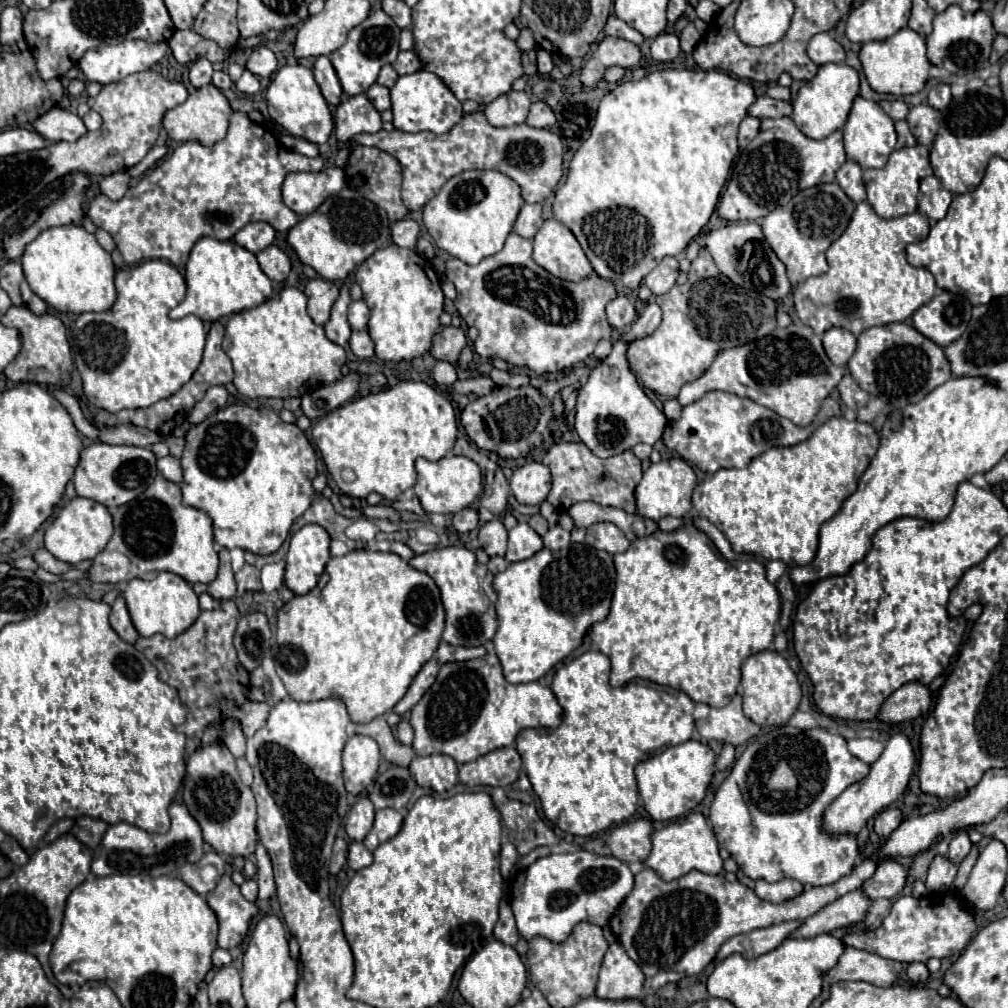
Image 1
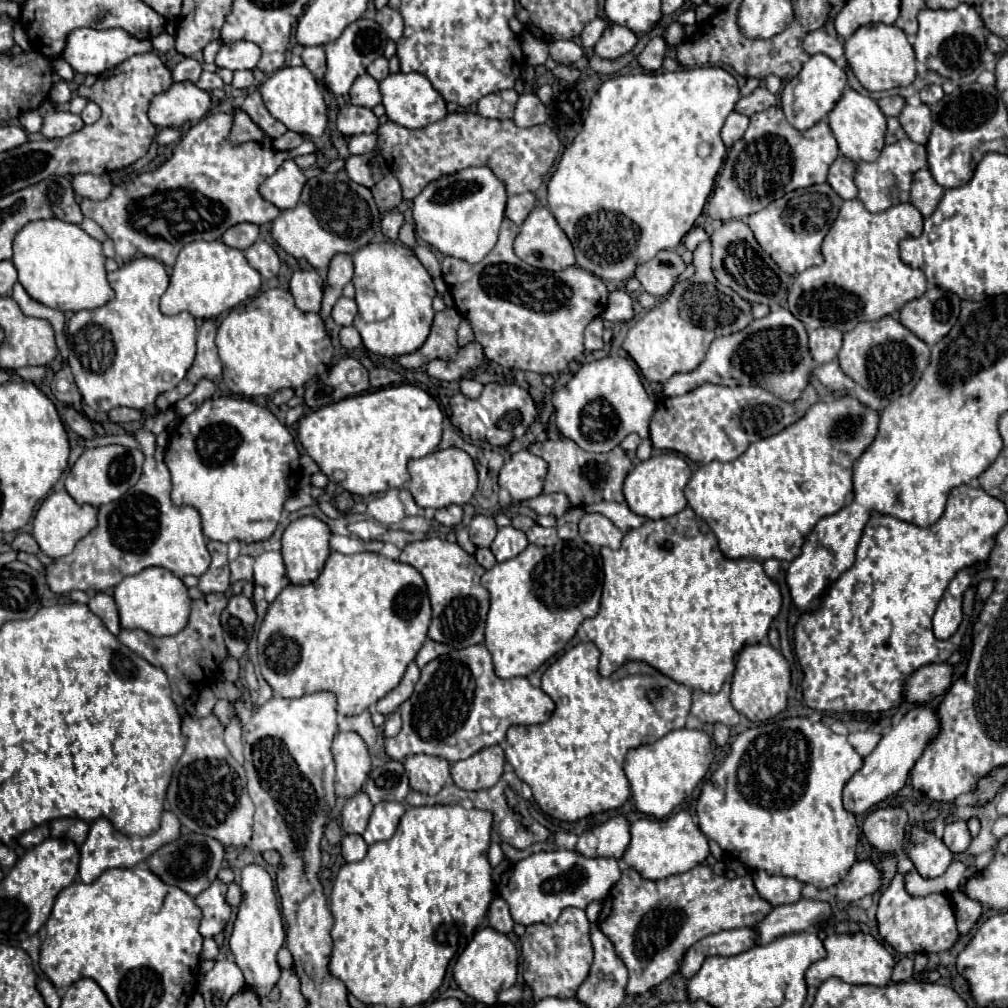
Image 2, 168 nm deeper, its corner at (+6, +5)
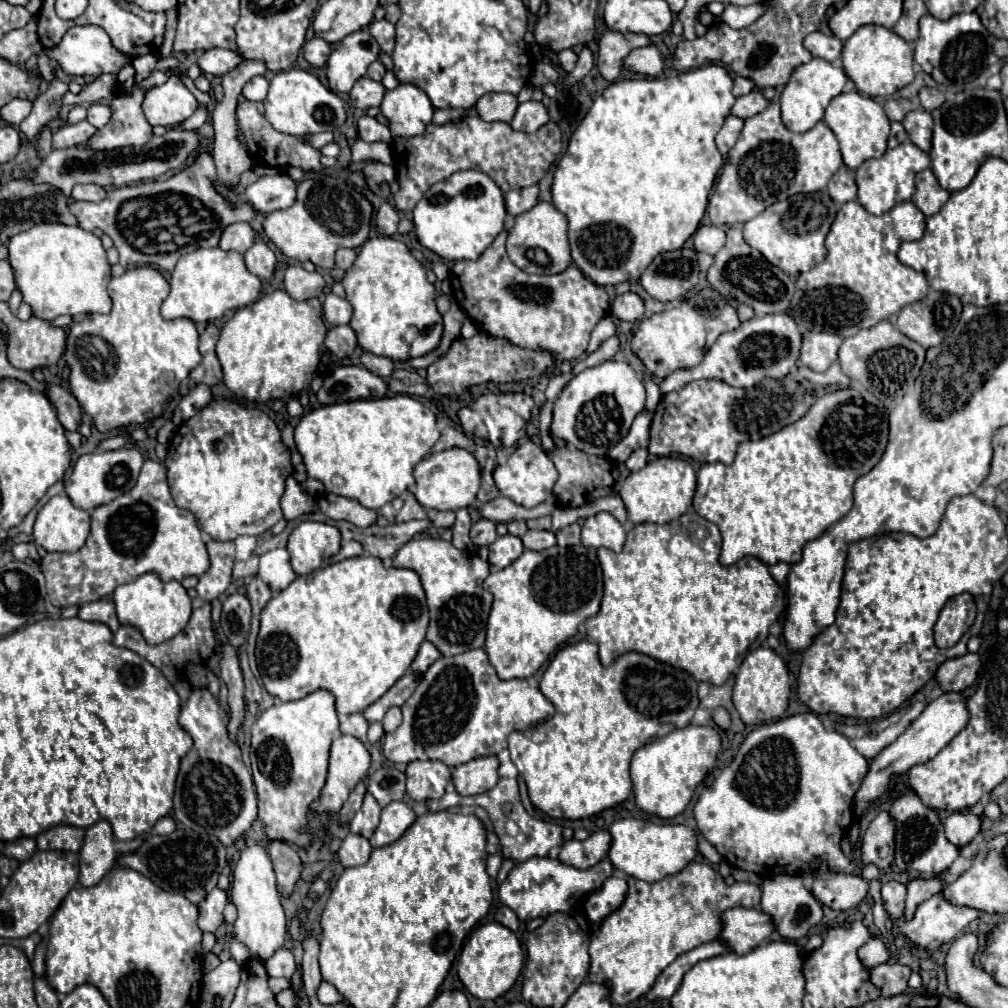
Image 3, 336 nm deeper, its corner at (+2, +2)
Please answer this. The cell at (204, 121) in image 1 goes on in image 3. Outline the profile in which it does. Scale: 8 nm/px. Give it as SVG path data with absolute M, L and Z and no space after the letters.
M171 74L165 84L145 92L141 108L151 126L173 128L173 126L179 126L195 112L197 100L181 84L179 76Z

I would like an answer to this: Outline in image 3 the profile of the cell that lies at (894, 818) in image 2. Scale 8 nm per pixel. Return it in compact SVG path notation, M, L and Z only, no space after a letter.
M879 812L861 838L861 862L875 864L879 870L889 868L893 862L893 838L895 826L889 812Z

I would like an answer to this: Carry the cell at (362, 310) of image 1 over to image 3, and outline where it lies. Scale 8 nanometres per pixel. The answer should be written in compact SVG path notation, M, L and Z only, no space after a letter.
M327 294L325 296L325 300L323 300L323 318L331 326L349 324L351 312L353 312L353 308L351 308L351 304L345 298L339 298L335 294Z

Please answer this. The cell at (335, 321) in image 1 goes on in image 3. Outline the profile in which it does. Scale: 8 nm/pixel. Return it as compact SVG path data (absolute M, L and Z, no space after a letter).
M339 248L337 250L337 254L335 254L335 268L331 270L333 280L341 280L343 278L343 272L355 262L355 256L357 256L357 252L353 248Z

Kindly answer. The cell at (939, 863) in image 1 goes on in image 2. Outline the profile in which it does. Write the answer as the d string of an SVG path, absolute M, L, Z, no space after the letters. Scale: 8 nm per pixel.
M911 827L909 857L921 877L941 877L953 861L953 853L933 833L923 827Z

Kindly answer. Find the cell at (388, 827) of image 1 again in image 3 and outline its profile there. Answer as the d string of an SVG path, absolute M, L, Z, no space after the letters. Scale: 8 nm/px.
M391 802L381 812L381 824L371 836L371 846L381 848L393 844L397 838L405 834L405 830L415 822L415 812L405 802Z

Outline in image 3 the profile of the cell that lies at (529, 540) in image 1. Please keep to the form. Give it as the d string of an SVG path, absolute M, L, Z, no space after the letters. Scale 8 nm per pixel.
M505 534L489 546L489 564L495 568L505 568L523 554L523 542L517 536Z

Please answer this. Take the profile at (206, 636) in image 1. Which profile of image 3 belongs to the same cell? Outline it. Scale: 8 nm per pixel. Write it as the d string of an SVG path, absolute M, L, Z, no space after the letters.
M211 604L195 608L189 622L187 622L187 626L167 642L151 646L143 640L143 636L139 636L139 632L135 628L119 626L119 630L113 634L113 644L123 646L127 650L133 650L141 658L149 660L155 668L159 668L169 682L175 682L177 676L181 674L181 670L185 668L185 664L189 664L189 662L207 662L207 658L215 652L215 636L213 636L213 628L211 628Z

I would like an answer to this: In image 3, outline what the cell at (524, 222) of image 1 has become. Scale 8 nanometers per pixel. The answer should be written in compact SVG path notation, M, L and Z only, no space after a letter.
M527 186L521 190L509 190L505 192L505 208L511 216L519 216L519 212L527 212L537 204L537 186Z

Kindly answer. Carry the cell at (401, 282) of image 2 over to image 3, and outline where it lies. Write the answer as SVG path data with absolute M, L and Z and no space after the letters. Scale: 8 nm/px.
M389 236L369 238L353 266L345 270L341 284L353 306L349 326L355 330L361 350L405 362L425 356L439 346L443 320L435 308L435 286L401 240Z

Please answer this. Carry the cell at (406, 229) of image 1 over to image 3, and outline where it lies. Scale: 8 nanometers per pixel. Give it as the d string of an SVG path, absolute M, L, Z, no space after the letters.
M383 202L383 204L377 208L377 218L375 218L377 230L379 230L383 236L393 236L393 234L397 232L397 224L399 224L399 214L397 214L397 210L395 210L389 202Z

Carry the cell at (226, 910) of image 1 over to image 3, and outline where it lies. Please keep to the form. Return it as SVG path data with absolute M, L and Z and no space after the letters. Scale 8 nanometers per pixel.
M213 888L203 902L197 904L199 928L203 932L215 932L223 924L223 908L227 904L227 892Z

